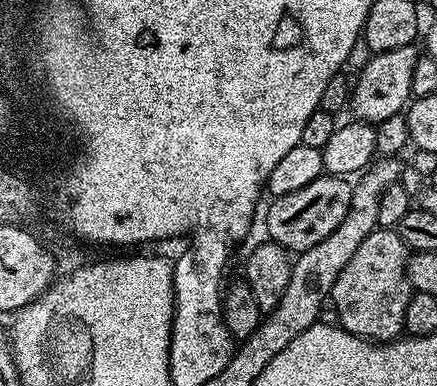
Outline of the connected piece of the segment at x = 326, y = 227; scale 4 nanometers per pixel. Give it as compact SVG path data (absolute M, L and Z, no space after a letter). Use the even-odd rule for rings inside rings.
M324 173L308 186L270 200L265 217L268 238L291 253L308 250L337 229L348 214L351 199L352 182L348 178Z

